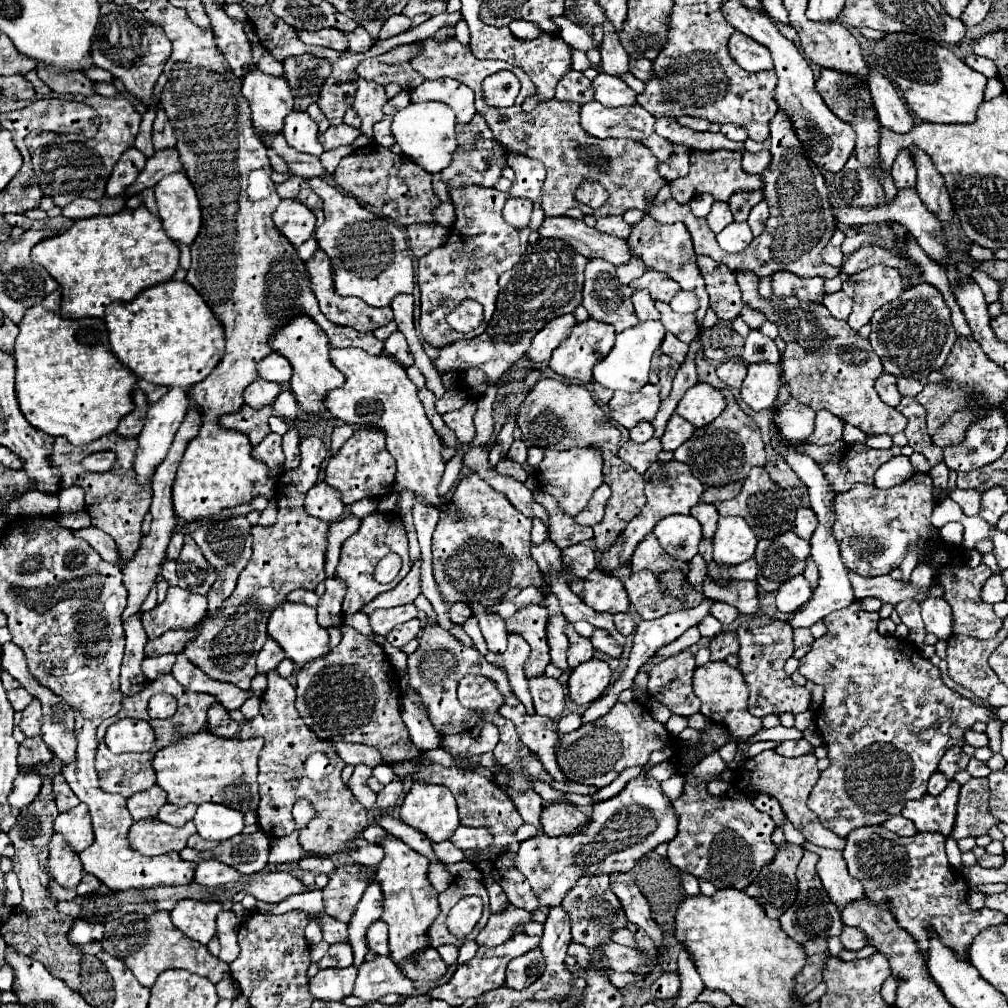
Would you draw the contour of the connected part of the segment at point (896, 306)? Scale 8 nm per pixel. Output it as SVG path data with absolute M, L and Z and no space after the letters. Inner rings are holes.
M919 284L907 288L899 298L875 310L871 318L871 328L873 330L869 342L873 350L879 354L883 370L895 376L905 376L915 380L923 380L931 372L939 370L945 364L951 346L957 338L949 320L949 308L945 306L939 290L935 290L931 284Z

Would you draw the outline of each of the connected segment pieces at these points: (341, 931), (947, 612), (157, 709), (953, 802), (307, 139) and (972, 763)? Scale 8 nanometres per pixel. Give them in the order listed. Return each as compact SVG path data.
M325 912L311 914L311 916L319 916L319 918L321 918L321 924L323 924L323 940L325 940L327 944L333 944L333 942L349 942L347 924L337 922L335 918L327 916Z
M927 596L921 602L921 616L925 630L935 634L939 640L949 640L953 636L953 614L945 600Z
M167 694L153 696L149 700L149 716L151 718L169 718L175 714L175 700Z
M951 780L943 790L943 794L939 796L925 794L919 800L911 800L905 804L901 814L913 820L919 832L939 832L945 838L949 838L955 826L959 788L961 786L955 780Z
M291 112L285 118L283 136L289 146L299 152L307 152L313 156L323 154L323 146L317 140L317 124L309 118L307 112Z
M971 758L969 760L969 766L967 766L967 772L971 774L971 776L989 776L989 766L985 764L985 762L981 762L981 760L977 760L977 758Z

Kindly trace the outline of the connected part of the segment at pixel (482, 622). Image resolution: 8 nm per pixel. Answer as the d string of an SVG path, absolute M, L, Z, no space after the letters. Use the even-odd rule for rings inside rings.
M481 602L471 604L473 616L479 620L479 628L485 636L485 642L491 652L505 652L507 648L507 630L505 630L505 618L495 614L491 606L485 606Z

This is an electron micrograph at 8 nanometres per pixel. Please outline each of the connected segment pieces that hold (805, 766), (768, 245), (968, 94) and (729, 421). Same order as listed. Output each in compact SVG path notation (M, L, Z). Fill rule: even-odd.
M765 750L749 760L745 760L741 764L741 768L737 768L735 772L735 788L745 792L745 794L755 794L755 792L767 792L771 796L775 796L783 808L783 814L793 822L793 826L805 836L807 842L815 844L815 846L823 846L823 848L837 848L843 850L845 848L845 840L839 838L837 834L831 834L831 830L827 830L819 818L815 818L815 814L807 808L807 796L811 792L811 788L815 786L819 778L819 770L817 770L817 756L811 754L803 754L799 758L783 758L779 756L775 750Z
M781 110L773 116L771 120L771 136L769 136L769 150L771 150L771 164L769 168L763 172L763 180L765 180L765 202L769 204L769 220L767 226L763 230L761 236L753 238L753 242L739 254L727 254L721 248L715 248L715 256L709 254L711 258L715 258L717 262L725 264L729 270L737 272L737 270L749 270L753 274L761 276L771 276L773 272L779 270L787 270L793 272L797 276L823 276L823 278L833 278L839 274L839 270L835 270L835 266L827 266L821 258L821 250L823 246L827 246L827 242L831 240L831 234L835 234L835 214L829 202L829 194L827 194L827 186L825 186L825 178L821 174L821 170L811 162L811 158L805 154L801 142L797 140L793 126L787 118L787 114L783 114Z
M893 32L875 42L873 56L875 64L879 64L879 70L901 88L909 108L921 120L945 124L975 122L977 108L983 102L987 78L981 72L969 68L961 58L953 54L953 50L939 44L929 46L929 40L923 38L913 40L913 34Z
M719 390L725 396L723 414L715 418L709 426L697 428L693 436L675 450L675 460L687 464L705 488L737 482L745 478L753 466L765 466L765 450L757 424L737 406L731 390Z

